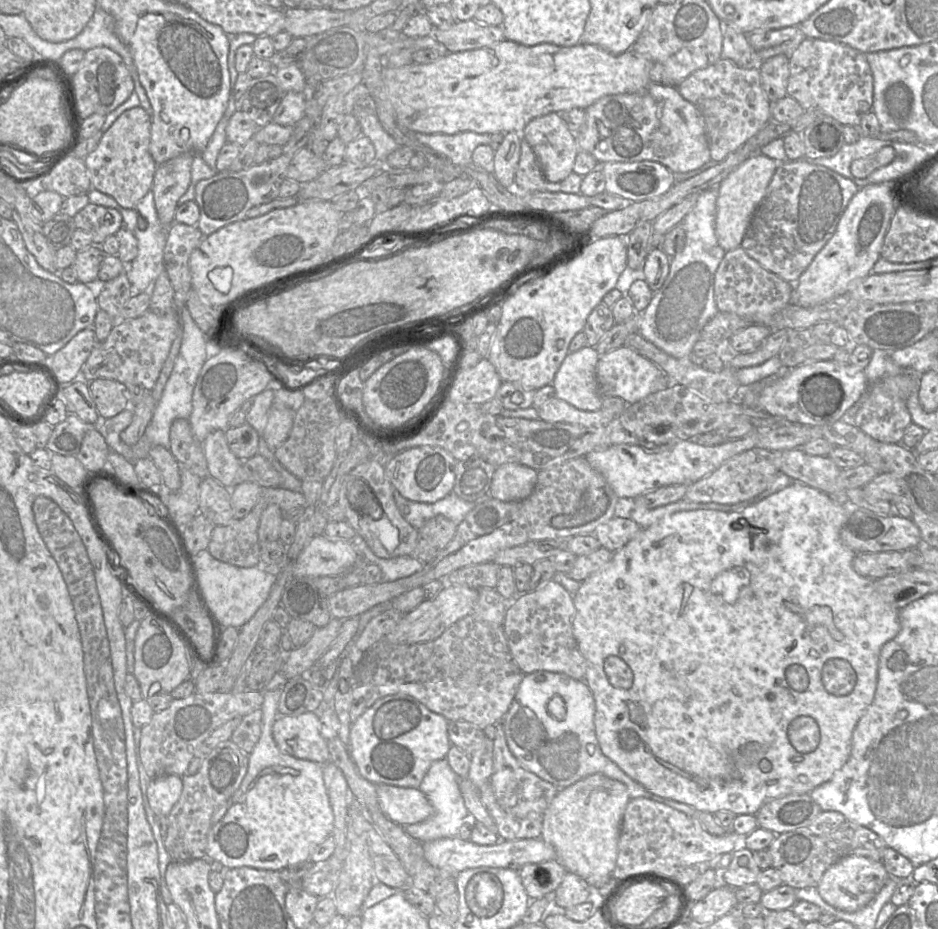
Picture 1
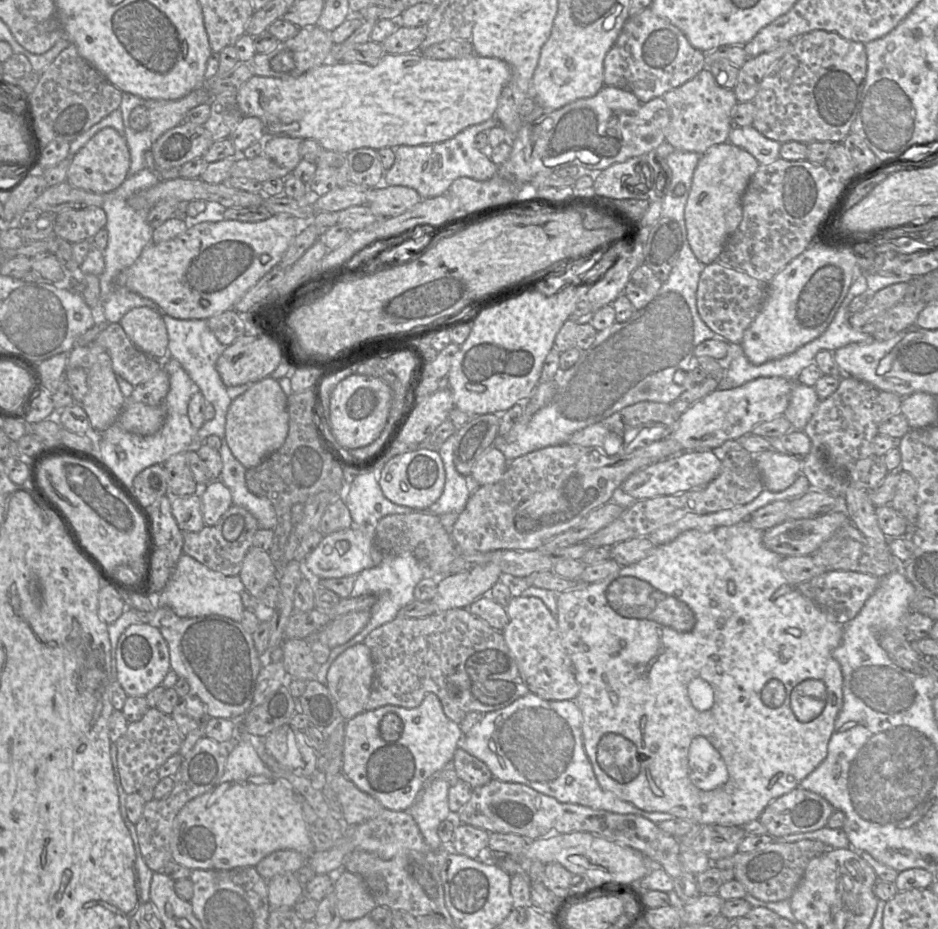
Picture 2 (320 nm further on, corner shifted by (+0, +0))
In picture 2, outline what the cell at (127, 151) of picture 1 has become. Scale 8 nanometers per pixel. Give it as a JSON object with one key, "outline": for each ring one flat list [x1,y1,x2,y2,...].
{"outline":[[112,127,98,131,74,156,71,156,66,181,72,186,106,194,116,190,128,177,130,153,124,136]]}

